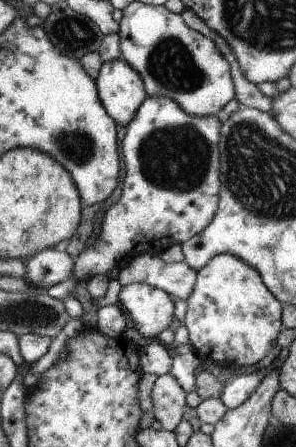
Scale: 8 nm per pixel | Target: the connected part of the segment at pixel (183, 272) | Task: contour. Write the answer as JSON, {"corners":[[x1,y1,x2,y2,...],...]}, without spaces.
{"corners":[[139,255,133,257,131,261,119,266,119,275,115,275,121,287,129,285,129,283,144,283,159,287,169,295,177,297,177,299,188,299,193,291,196,282,197,272,191,269,185,260,181,262,166,263,161,259,160,255]]}

